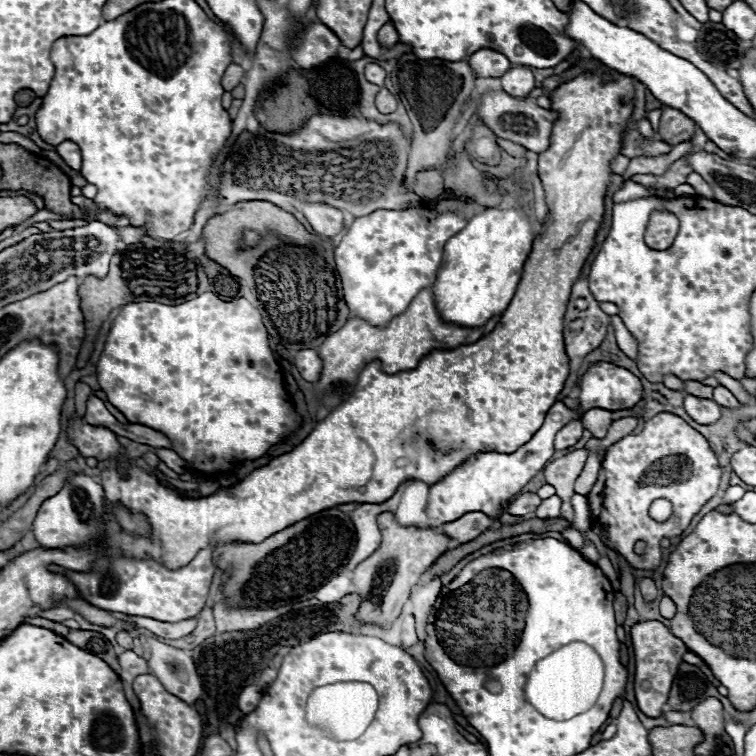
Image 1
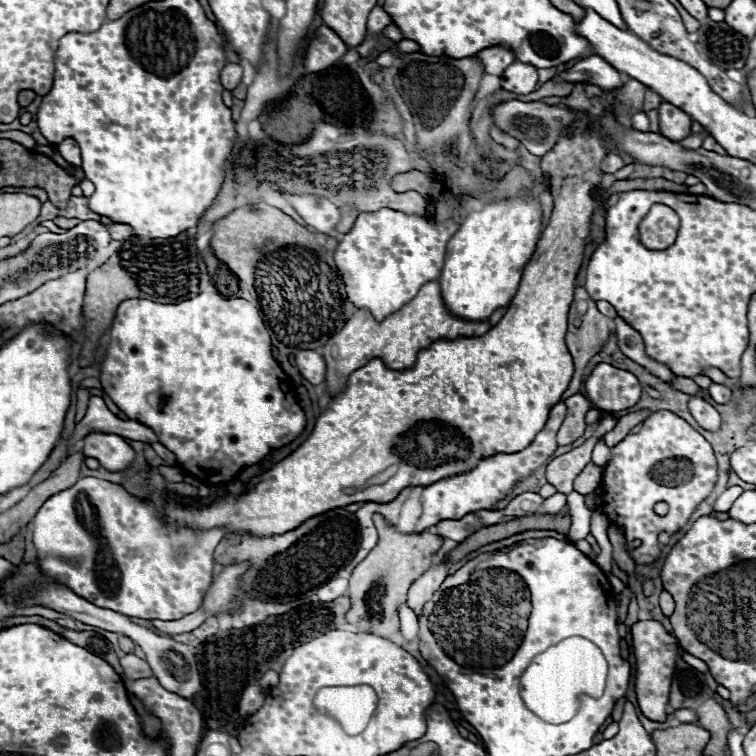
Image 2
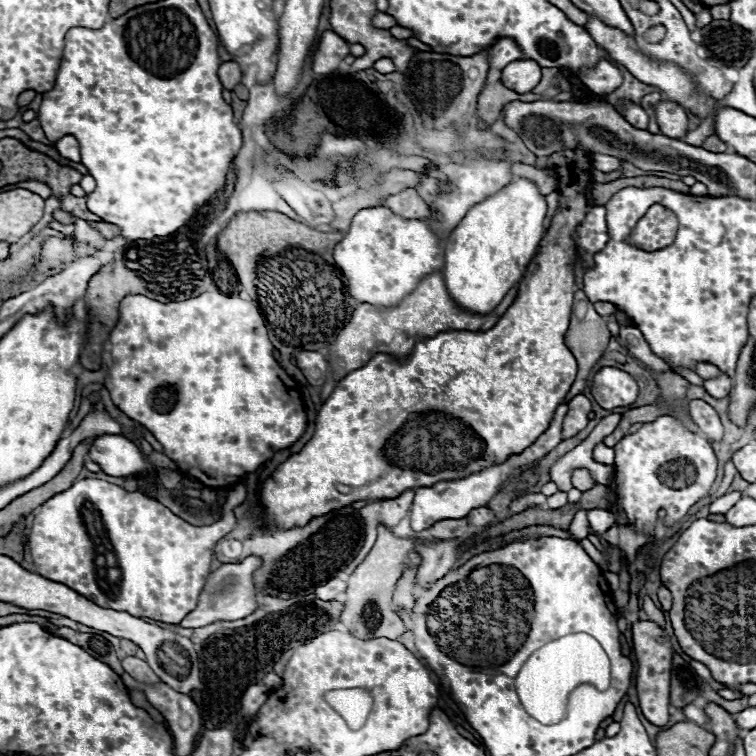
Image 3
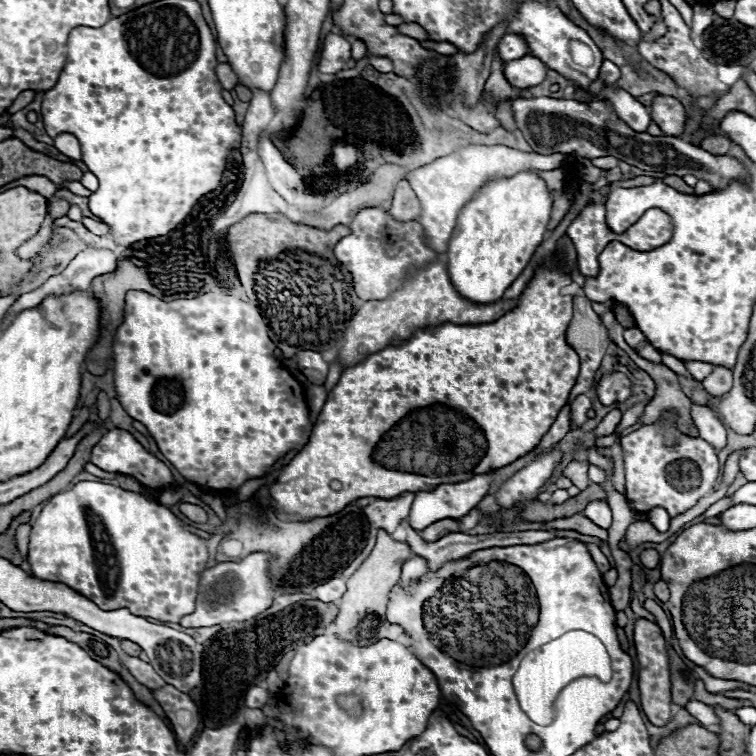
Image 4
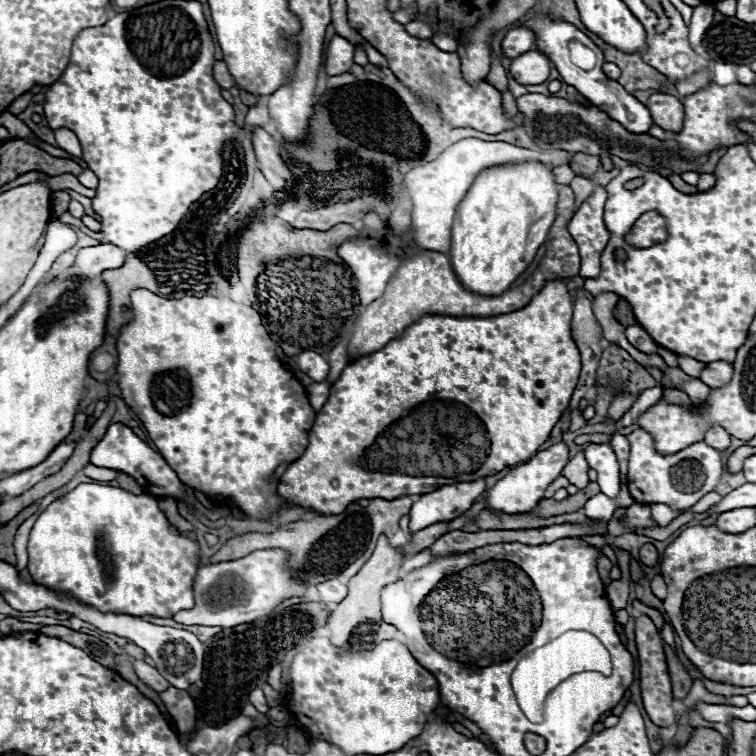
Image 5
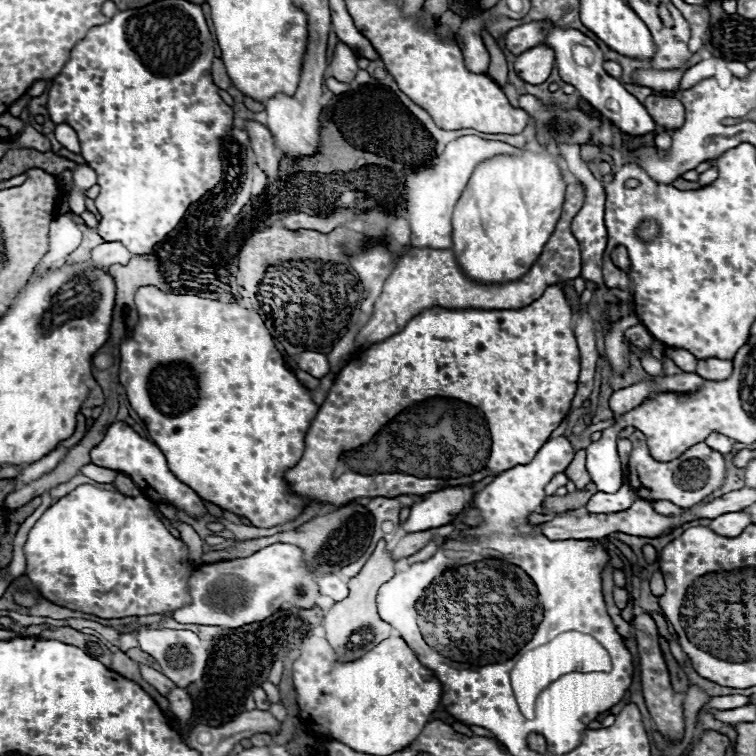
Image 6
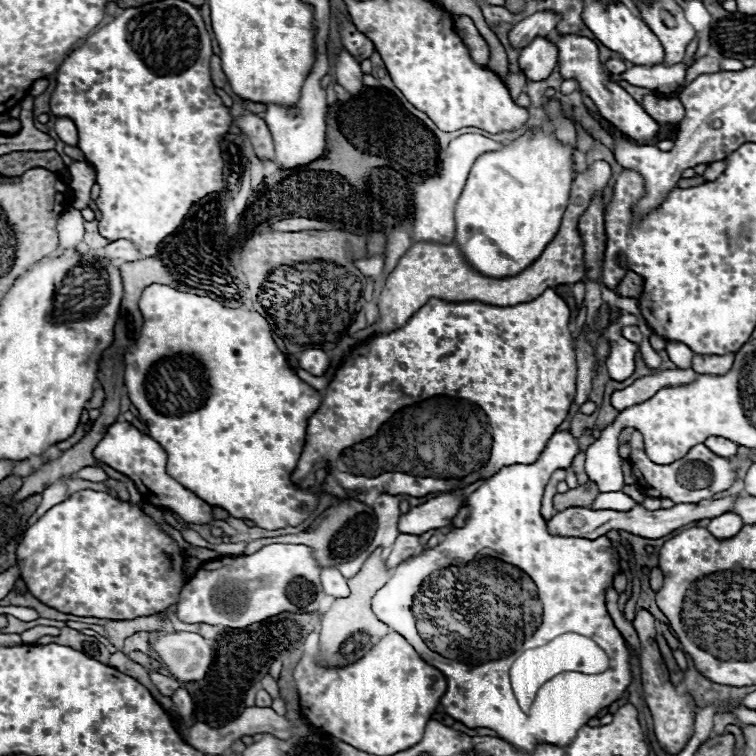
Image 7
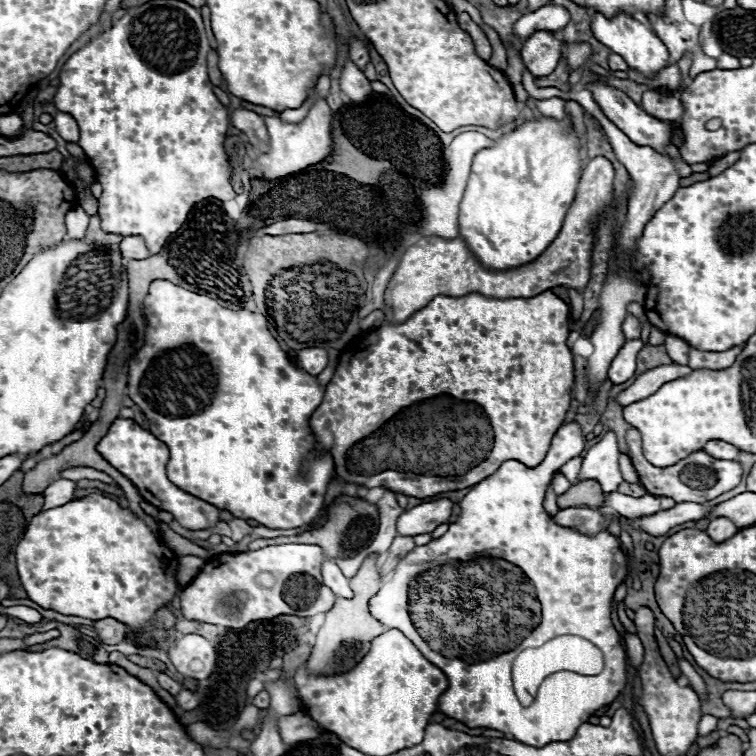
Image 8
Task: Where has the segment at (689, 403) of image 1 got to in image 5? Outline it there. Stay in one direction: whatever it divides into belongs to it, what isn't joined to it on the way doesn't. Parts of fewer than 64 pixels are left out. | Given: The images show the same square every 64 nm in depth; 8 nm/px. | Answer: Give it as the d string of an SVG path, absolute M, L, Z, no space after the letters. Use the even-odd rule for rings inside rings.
M712 424L704 434L704 442L716 450L726 450L730 446L730 434L724 428Z

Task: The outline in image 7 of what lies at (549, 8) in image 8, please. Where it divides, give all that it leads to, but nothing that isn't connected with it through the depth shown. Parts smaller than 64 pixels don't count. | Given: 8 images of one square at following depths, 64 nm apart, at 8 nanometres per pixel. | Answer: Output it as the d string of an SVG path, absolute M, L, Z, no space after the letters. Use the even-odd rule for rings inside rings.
M536 12L534 16L524 18L516 26L512 26L512 30L508 32L510 46L516 50L522 50L534 38L548 36L556 28L556 20L558 20L558 16L554 12Z

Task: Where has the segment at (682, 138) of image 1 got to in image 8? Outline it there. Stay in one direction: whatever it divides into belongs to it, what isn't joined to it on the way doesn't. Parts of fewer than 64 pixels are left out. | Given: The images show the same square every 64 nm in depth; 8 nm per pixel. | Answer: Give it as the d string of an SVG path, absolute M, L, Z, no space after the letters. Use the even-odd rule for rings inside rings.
M648 90L642 96L642 108L664 122L676 122L682 118L684 108L680 98L676 98L670 92L662 92L662 90Z

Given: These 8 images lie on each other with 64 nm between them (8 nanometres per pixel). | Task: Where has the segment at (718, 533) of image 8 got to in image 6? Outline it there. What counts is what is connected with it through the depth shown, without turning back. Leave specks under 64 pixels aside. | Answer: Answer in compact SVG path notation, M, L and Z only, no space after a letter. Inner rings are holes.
M740 510L740 512L726 512L718 518L714 518L710 528L714 532L720 532L720 536L738 536L744 528L748 528L748 524L754 524L750 520L750 514Z

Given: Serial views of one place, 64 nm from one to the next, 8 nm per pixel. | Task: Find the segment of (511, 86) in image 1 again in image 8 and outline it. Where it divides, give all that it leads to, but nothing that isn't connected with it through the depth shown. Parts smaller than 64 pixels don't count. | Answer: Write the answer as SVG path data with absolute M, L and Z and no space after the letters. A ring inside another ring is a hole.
M536 32L524 42L520 56L524 66L530 70L530 74L534 78L542 78L556 68L562 56L560 50L562 50L562 42L556 40L552 32Z

